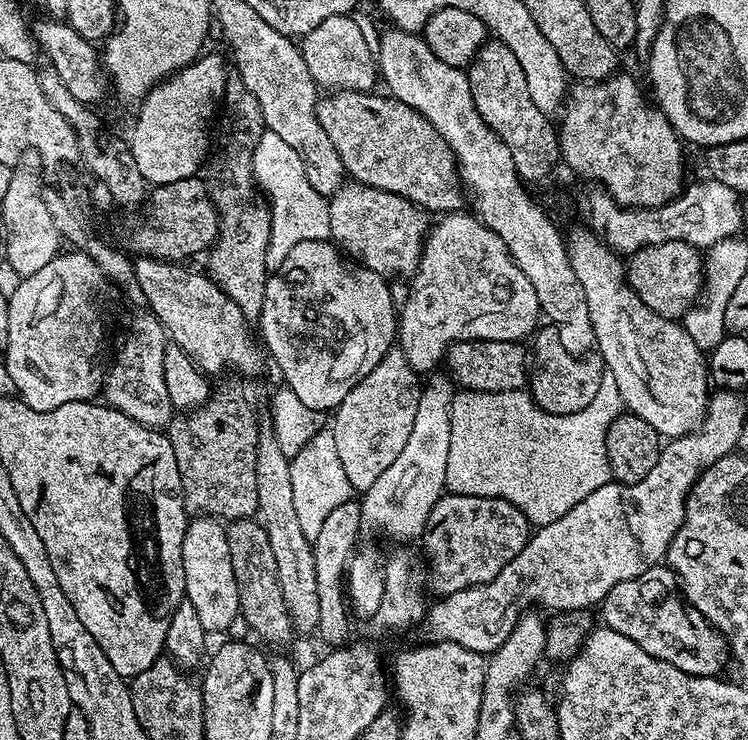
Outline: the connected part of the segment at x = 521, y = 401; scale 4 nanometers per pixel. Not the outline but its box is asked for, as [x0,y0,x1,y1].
[446,375,625,525]

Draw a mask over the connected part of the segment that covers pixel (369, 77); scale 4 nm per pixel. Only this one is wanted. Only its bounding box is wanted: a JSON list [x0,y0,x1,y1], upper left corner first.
[300,15,378,92]

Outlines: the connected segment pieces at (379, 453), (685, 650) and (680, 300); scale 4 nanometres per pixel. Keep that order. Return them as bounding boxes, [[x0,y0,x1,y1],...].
[[330,346,418,494],[598,566,730,678],[626,240,704,321]]

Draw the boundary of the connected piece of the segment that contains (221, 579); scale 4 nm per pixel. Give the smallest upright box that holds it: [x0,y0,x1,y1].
[182,515,240,634]

